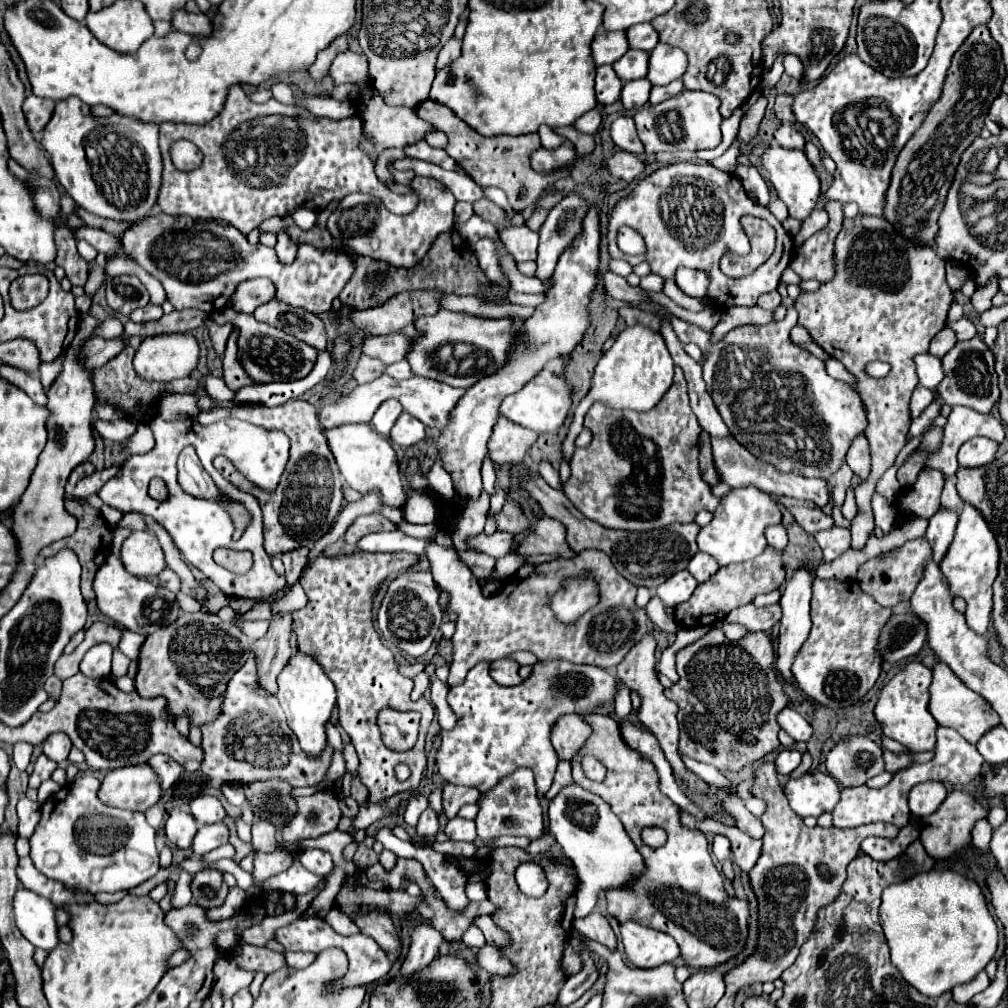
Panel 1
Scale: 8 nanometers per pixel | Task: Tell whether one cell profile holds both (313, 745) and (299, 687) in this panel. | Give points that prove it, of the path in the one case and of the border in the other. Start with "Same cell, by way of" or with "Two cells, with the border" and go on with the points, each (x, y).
Same cell, by way of (308, 717)

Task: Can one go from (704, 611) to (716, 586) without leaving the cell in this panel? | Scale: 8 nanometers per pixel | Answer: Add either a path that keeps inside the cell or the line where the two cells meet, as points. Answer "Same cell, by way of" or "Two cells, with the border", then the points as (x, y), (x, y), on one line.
Same cell, by way of (711, 599)

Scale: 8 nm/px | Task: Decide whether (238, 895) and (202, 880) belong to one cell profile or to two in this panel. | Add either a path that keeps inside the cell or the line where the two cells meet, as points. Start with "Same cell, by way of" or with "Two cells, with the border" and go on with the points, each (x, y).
Two cells, with the border (206, 910), (210, 909), (211, 907), (221, 906), (224, 903), (224, 900), (227, 898), (230, 889)

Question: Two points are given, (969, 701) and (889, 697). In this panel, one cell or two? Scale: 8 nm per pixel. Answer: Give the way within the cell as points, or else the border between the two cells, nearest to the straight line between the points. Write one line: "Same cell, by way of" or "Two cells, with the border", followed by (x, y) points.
Two cells, with the border (931, 670), (932, 683), (928, 688), (930, 693), (928, 708), (939, 724), (939, 727)

